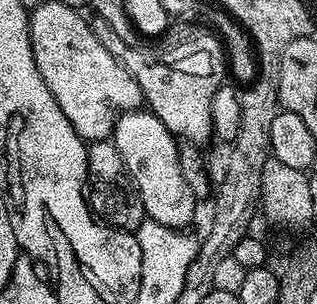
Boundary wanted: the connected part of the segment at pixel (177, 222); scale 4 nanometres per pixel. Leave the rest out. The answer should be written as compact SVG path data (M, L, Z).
M145 108L127 110L113 125L111 141L115 148L119 148L119 156L123 156L127 172L137 183L146 219L169 226L172 230L188 227L199 199L192 194L188 181L183 178L182 169L179 168L178 139L173 137L163 120Z

